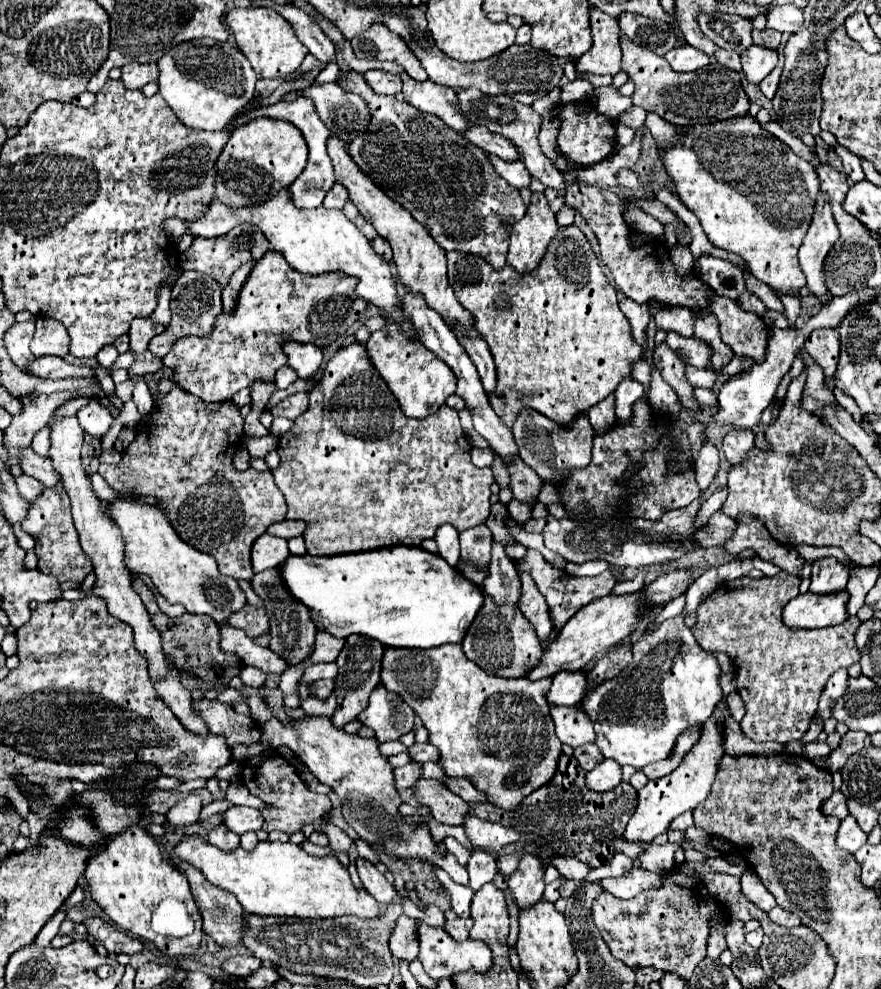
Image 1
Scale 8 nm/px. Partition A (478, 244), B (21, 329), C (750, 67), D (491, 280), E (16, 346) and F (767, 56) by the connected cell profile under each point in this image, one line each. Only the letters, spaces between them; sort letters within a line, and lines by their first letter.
A
B E
C F
D

